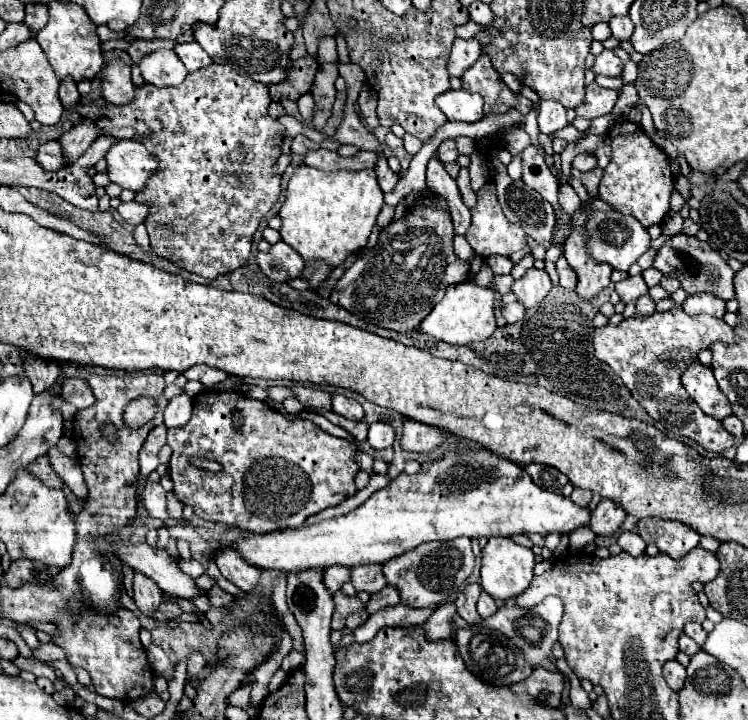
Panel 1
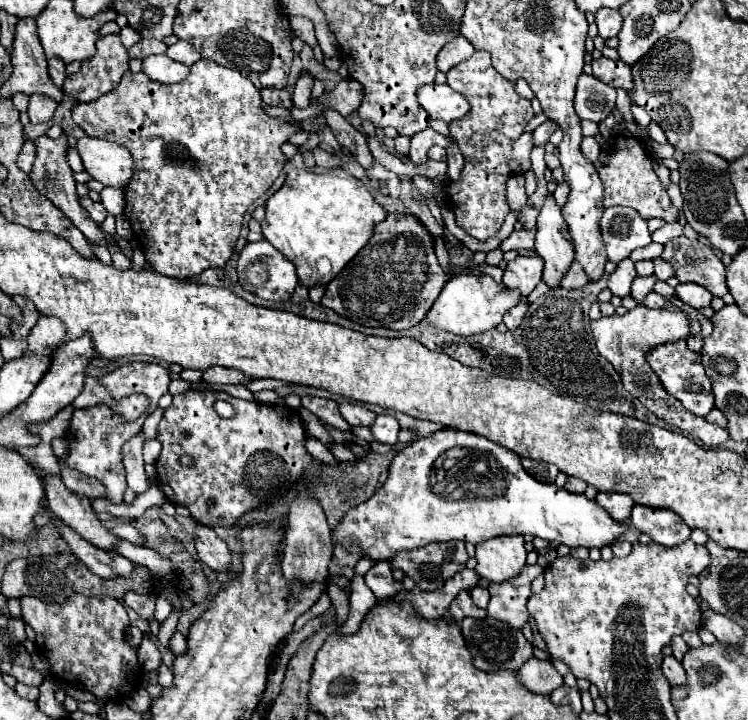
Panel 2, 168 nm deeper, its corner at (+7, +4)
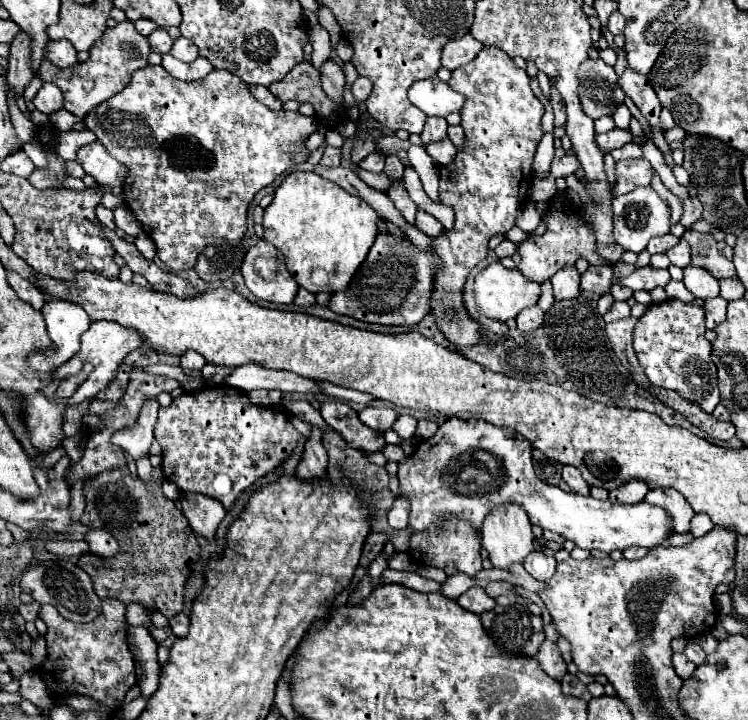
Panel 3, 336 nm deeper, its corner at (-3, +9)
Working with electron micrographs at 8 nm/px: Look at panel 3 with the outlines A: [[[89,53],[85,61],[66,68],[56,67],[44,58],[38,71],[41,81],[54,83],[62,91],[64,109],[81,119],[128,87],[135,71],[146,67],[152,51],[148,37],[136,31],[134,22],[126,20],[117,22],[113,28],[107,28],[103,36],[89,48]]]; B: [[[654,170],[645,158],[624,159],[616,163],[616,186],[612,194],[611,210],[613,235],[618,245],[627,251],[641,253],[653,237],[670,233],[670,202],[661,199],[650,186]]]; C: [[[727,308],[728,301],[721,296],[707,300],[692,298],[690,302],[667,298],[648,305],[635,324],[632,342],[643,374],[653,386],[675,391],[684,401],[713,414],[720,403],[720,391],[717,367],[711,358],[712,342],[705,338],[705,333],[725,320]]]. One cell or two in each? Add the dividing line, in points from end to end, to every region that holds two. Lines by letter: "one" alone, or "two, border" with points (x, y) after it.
A: one
B: two, border (649, 185), (637, 186), (624, 194), (612, 196)
C: two, border (705, 300), (703, 308), (707, 329)

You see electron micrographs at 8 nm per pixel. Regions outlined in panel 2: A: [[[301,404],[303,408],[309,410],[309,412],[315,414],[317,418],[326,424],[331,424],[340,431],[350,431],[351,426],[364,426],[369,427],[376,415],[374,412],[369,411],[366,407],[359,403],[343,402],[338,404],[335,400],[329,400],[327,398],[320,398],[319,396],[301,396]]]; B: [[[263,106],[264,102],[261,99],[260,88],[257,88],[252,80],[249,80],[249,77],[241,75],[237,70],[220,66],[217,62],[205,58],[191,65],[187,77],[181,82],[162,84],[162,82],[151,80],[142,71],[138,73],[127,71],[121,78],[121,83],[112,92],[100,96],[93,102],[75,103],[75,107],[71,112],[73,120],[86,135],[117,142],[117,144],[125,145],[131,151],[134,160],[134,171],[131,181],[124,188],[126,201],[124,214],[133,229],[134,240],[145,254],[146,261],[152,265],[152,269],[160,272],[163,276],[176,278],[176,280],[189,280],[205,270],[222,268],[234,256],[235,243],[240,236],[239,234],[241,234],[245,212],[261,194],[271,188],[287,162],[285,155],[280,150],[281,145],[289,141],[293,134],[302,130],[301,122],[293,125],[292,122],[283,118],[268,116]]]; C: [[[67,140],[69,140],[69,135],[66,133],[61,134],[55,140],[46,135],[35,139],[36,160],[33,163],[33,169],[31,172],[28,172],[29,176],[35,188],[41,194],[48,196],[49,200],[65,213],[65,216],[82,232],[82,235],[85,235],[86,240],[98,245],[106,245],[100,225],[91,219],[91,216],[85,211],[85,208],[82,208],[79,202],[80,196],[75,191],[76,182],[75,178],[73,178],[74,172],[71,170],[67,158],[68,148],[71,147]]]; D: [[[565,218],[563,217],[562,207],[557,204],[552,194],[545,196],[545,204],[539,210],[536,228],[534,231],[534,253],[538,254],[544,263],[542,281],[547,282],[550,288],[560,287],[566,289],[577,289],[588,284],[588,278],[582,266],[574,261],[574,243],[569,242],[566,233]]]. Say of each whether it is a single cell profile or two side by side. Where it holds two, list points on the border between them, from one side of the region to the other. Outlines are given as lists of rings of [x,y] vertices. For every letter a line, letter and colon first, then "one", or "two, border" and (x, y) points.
A: two, border (338, 404), (337, 410), (350, 427)
B: one
C: one
D: two, border (574, 261), (558, 280), (559, 286)

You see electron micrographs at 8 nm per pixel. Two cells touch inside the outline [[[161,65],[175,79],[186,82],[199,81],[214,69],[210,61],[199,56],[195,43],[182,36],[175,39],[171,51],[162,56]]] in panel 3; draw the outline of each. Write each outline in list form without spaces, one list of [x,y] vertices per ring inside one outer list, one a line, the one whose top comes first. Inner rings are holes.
[[[182,36],[173,41],[169,54],[179,59],[179,61],[183,61],[183,63],[192,63],[192,61],[195,61],[197,56],[199,56],[195,43],[192,43],[191,40]]]
[[[169,53],[162,56],[161,65],[175,79],[186,82],[199,81],[214,69],[210,61],[203,57],[197,56],[197,59],[192,61],[192,63],[183,63],[183,61],[179,61],[179,59]]]

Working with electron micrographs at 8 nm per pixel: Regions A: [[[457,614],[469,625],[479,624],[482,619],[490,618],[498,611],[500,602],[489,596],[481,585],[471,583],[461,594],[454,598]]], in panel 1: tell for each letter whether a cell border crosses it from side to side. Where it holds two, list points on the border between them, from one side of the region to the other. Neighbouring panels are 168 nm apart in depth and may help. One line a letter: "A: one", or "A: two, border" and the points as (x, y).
A: two, border (482, 589), (476, 600), (476, 610), (483, 617)

